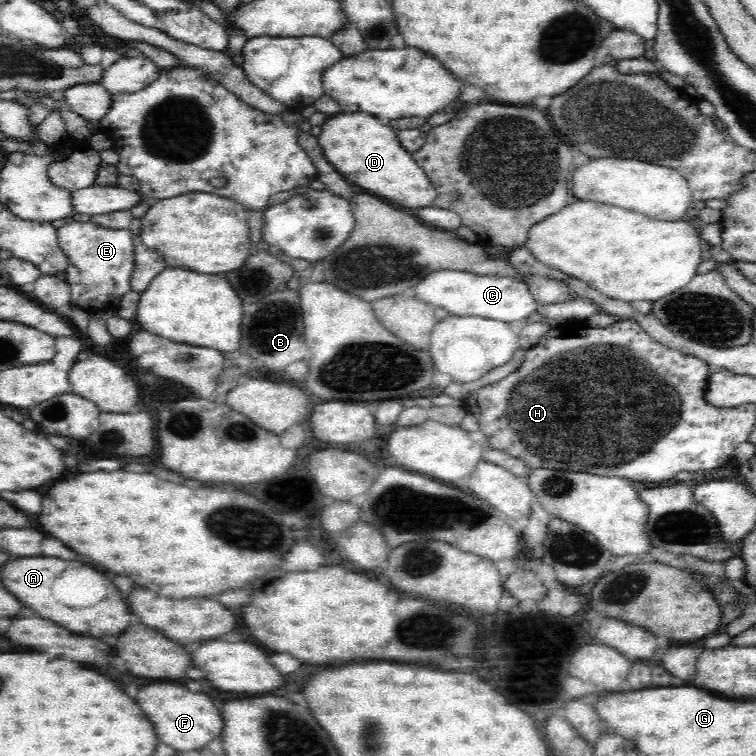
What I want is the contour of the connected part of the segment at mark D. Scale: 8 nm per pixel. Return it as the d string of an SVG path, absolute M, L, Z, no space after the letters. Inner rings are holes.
M338 113L330 116L327 122L321 127L323 129L320 136L317 137L319 146L322 148L326 159L332 166L340 170L340 174L358 184L360 188L368 190L370 194L382 196L386 202L396 202L398 206L404 208L417 208L419 210L434 207L438 194L431 178L424 172L423 166L418 166L410 152L402 148L402 144L396 138L396 132L390 126L384 126L386 122L380 122L378 117L373 117L364 113Z

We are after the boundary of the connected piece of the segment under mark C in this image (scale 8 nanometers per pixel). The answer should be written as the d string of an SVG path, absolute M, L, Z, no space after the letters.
M448 270L430 274L428 282L420 282L416 288L416 297L434 306L446 308L452 314L486 317L500 322L510 323L526 320L540 306L531 295L528 285L512 275L479 275L468 271Z

